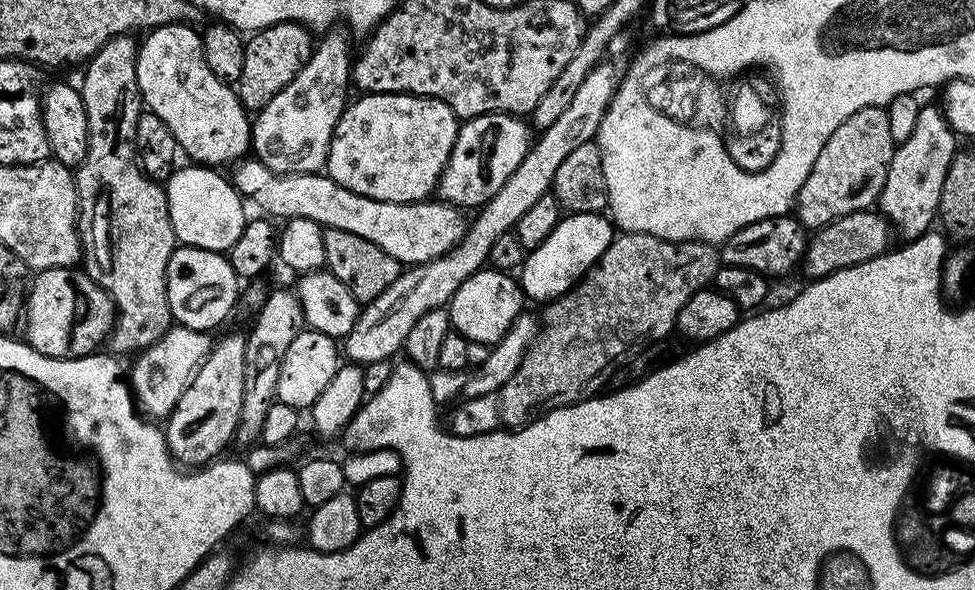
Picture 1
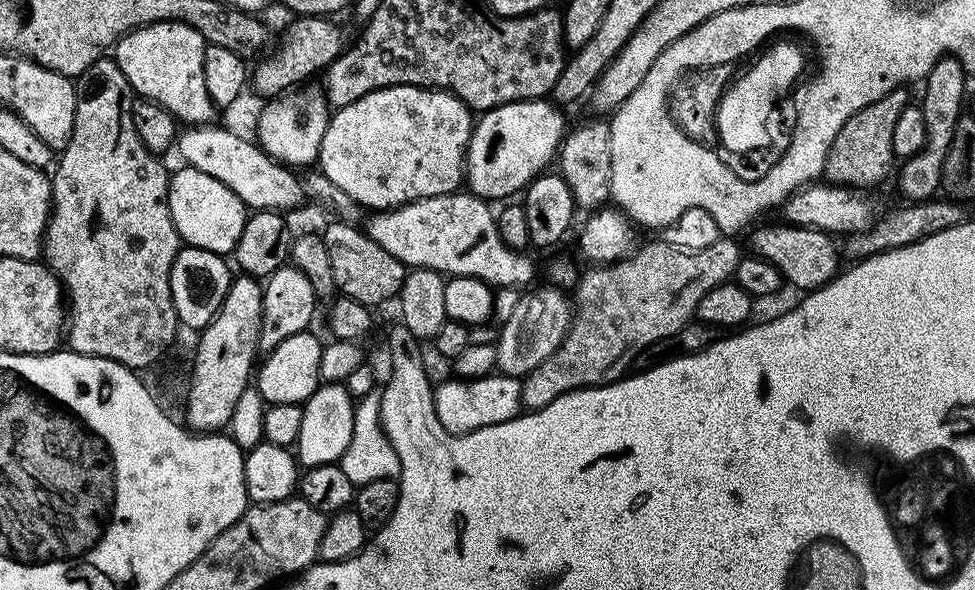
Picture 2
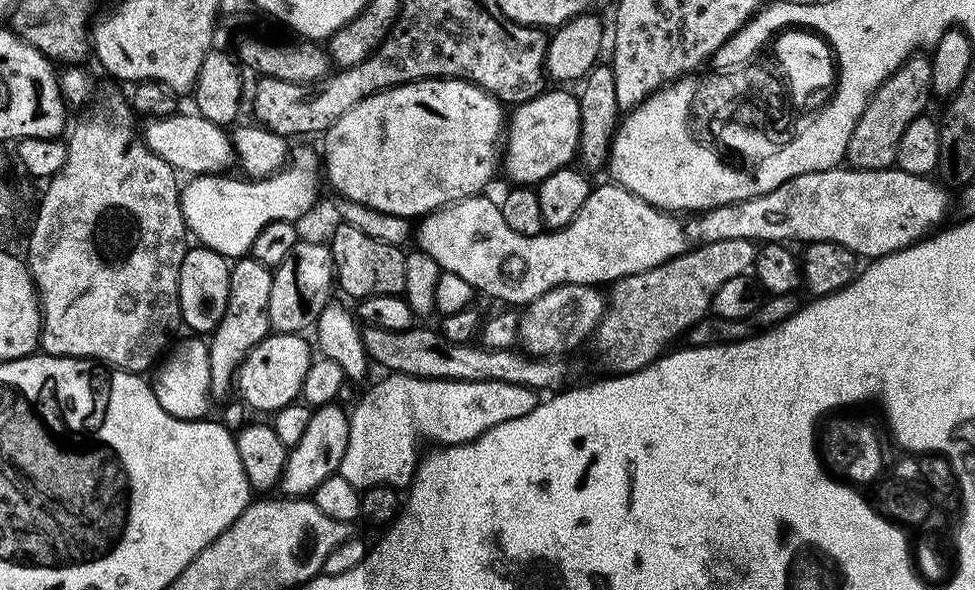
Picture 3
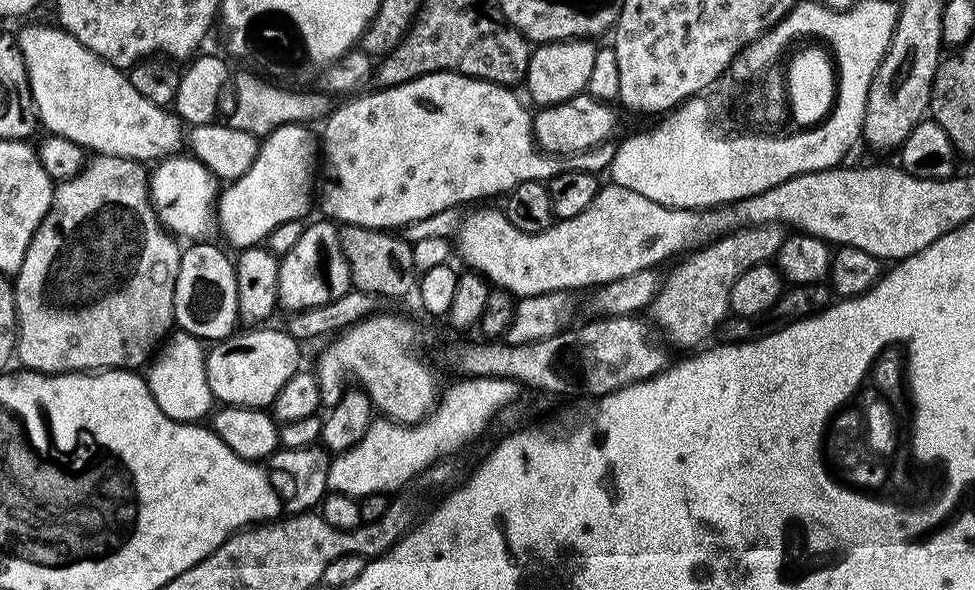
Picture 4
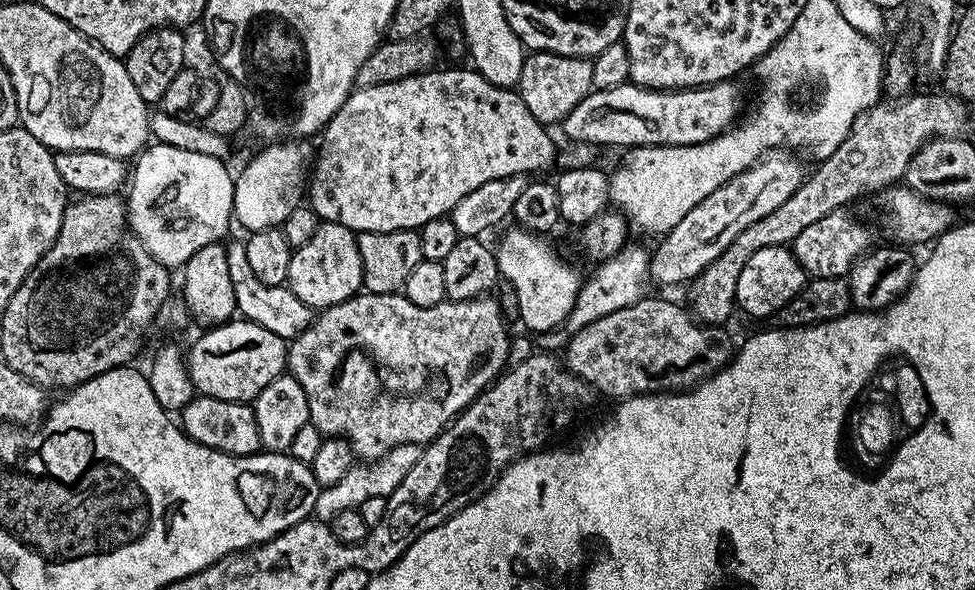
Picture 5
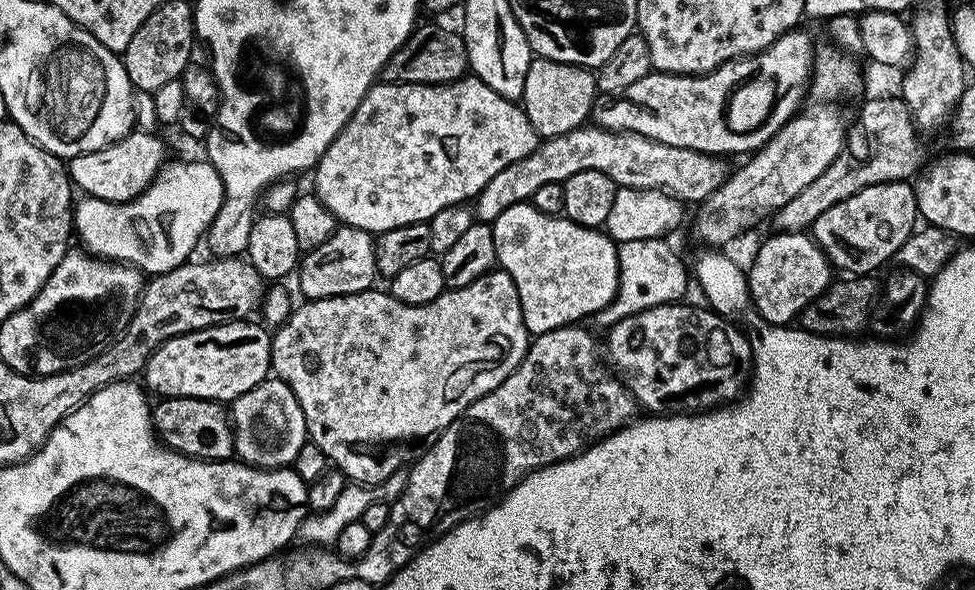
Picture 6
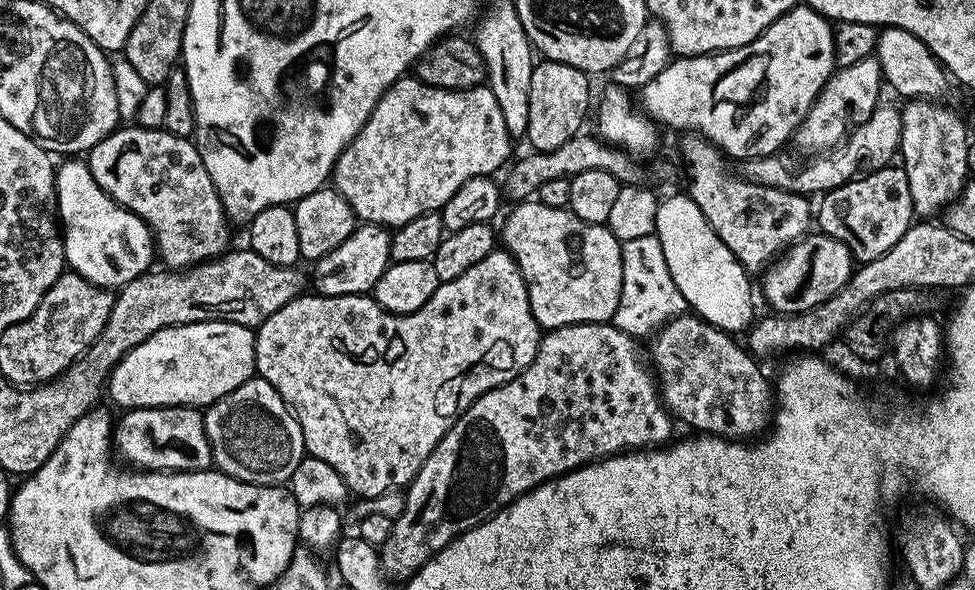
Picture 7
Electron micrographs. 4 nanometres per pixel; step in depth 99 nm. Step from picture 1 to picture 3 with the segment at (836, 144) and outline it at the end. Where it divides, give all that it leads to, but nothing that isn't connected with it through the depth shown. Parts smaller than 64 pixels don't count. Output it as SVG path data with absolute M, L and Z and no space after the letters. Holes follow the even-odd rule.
M913 54L908 57L890 78L878 86L878 90L868 101L866 110L858 118L854 126L854 134L850 134L848 143L847 163L862 170L882 170L893 167L898 154L898 142L902 142L902 130L914 118L925 115L929 111L928 99L933 99L932 90L932 61L927 55Z

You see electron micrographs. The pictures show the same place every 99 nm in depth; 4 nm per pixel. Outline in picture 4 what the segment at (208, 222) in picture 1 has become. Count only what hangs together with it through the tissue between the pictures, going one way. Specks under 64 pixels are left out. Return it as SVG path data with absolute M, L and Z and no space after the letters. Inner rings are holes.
M283 124L275 128L272 133L268 136L263 137L262 143L260 145L260 152L254 158L254 166L250 166L250 170L246 170L246 174L242 174L242 178L231 181L227 185L228 188L219 193L218 203L216 205L216 219L218 221L219 231L222 233L224 231L224 236L233 244L236 250L242 248L251 248L253 246L259 245L261 242L267 241L268 235L274 230L274 226L278 226L282 222L290 222L291 220L304 220L307 217L308 207L314 204L314 192L312 196L312 167L317 167L318 164L318 136L312 133L313 129L306 124Z

